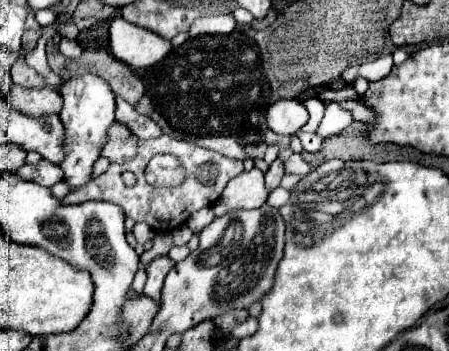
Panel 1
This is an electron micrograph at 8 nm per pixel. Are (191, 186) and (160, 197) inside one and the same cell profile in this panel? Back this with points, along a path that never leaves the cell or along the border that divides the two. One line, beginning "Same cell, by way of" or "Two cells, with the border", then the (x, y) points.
Same cell, by way of (190, 194)

